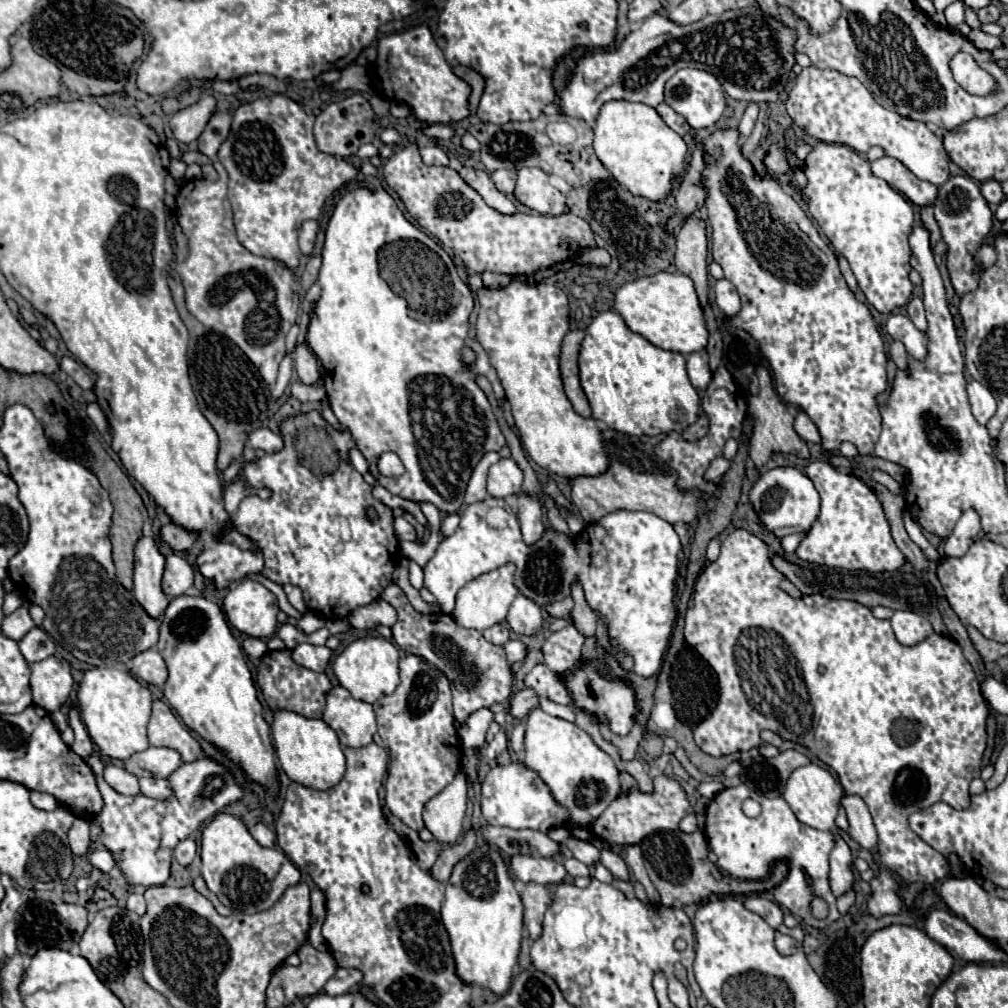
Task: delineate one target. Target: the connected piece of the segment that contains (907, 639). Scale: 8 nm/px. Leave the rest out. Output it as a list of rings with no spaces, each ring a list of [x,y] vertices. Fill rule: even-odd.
[[[895,611],[895,615],[891,617],[891,625],[897,641],[907,647],[925,641],[933,633],[931,623],[913,611]]]

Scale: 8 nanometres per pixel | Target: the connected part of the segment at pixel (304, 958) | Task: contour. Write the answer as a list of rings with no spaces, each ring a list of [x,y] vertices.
[[[303,943],[297,951],[301,963],[297,967],[293,965],[287,965],[287,963],[281,963],[273,975],[271,975],[271,981],[269,981],[269,987],[267,987],[267,999],[265,999],[265,1005],[267,1007],[287,1007],[295,997],[307,997],[307,995],[315,995],[323,989],[323,985],[335,975],[337,971],[337,963],[335,959],[331,957],[329,951],[315,951],[315,947],[311,943]]]

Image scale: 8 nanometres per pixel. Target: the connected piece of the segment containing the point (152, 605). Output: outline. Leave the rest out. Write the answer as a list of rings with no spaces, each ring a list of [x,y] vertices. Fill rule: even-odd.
[[[141,537],[135,547],[135,587],[133,595],[139,605],[149,613],[149,617],[159,619],[169,605],[163,589],[161,575],[165,567],[165,557],[157,549],[153,537]]]

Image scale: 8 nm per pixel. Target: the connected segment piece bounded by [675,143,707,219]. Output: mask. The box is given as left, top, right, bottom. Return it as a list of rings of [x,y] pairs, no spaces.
[[[697,143],[693,155],[691,155],[691,163],[689,169],[679,185],[679,189],[675,191],[675,201],[677,201],[677,211],[685,217],[693,215],[697,209],[703,207],[705,203],[705,195],[707,189],[701,185],[703,183],[703,169],[705,169],[705,159],[703,159],[703,145]]]

